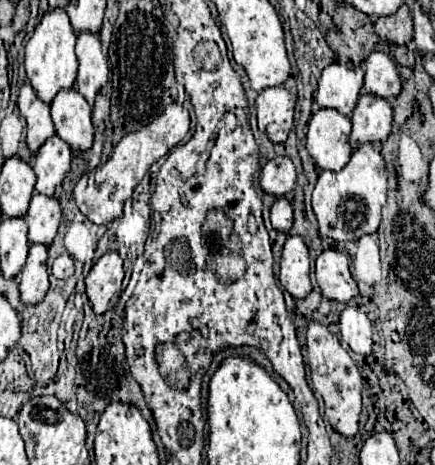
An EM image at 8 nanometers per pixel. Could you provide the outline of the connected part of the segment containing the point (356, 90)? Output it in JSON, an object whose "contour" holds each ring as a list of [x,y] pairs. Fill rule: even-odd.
{"contour":[[[340,63],[328,65],[318,81],[314,97],[316,105],[324,109],[336,109],[342,115],[350,117],[362,89],[362,77],[364,73],[360,69],[356,73],[354,69],[348,69]]]}

